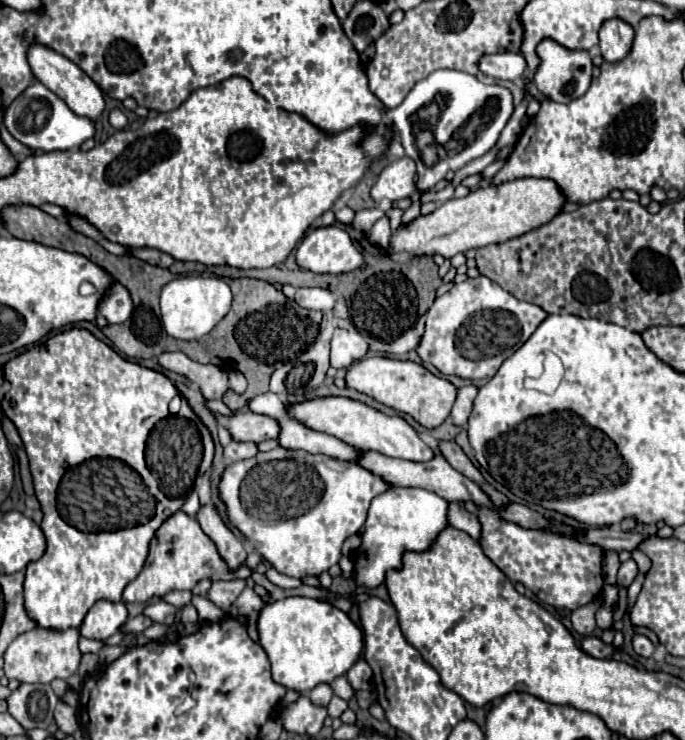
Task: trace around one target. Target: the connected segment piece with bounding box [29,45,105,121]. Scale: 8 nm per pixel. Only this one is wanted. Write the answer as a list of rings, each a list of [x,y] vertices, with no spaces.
[[[33,45],[29,49],[29,65],[31,65],[31,71],[33,75],[47,87],[51,89],[55,95],[59,95],[73,113],[81,115],[81,117],[87,117],[91,121],[97,121],[101,119],[103,111],[105,111],[105,99],[103,99],[103,93],[101,89],[73,63],[69,61],[67,57],[55,53],[53,49],[47,49],[43,45]]]

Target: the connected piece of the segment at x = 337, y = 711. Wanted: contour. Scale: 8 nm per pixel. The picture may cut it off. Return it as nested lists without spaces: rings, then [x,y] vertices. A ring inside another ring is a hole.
[[[333,697],[331,699],[331,703],[327,705],[327,713],[329,713],[329,717],[331,719],[337,719],[337,717],[341,717],[341,713],[347,709],[347,701],[343,701],[341,697]]]

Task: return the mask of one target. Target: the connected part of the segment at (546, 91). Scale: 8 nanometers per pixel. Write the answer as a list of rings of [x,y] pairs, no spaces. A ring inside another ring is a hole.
[[[545,39],[539,43],[537,53],[541,57],[541,65],[535,73],[535,85],[541,89],[541,93],[547,99],[557,101],[557,103],[569,103],[573,99],[579,99],[589,89],[593,63],[591,63],[591,57],[587,51],[569,51],[569,49],[561,47],[559,43]]]

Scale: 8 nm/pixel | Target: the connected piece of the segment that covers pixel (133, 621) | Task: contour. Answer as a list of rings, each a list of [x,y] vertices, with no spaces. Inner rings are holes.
[[[145,615],[129,617],[119,631],[121,631],[121,633],[143,633],[151,623],[153,623],[153,621],[151,621],[149,617],[145,617]]]

